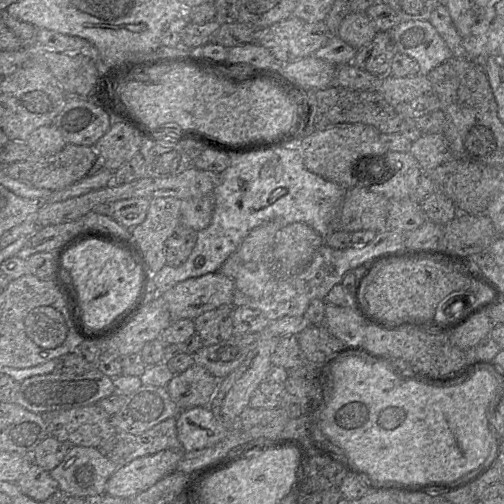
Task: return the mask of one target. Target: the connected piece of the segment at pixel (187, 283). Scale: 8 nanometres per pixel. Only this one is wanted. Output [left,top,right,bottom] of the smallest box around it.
[158,272,234,321]

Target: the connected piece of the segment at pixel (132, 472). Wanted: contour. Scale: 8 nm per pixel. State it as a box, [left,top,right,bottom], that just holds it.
[105,450,183,499]

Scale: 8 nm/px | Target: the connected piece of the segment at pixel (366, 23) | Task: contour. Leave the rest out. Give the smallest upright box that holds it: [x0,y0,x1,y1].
[337,12,378,50]

